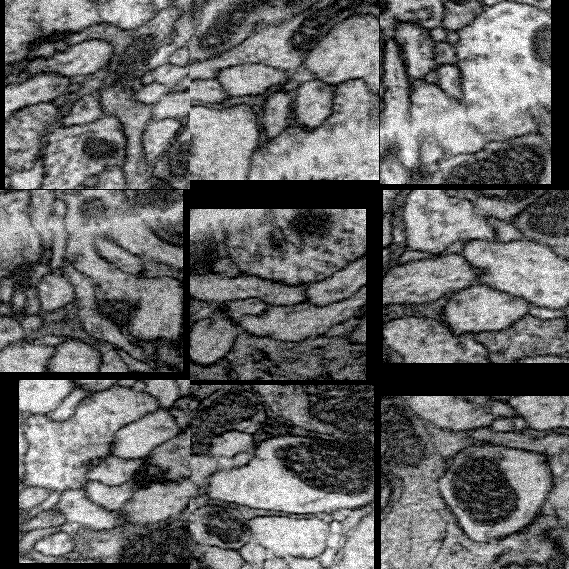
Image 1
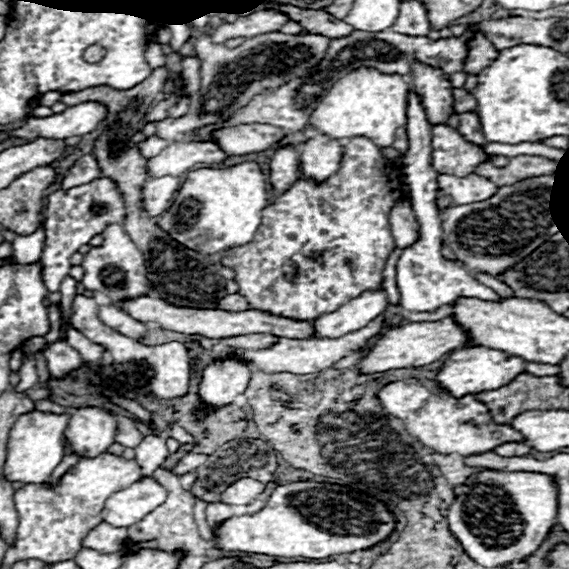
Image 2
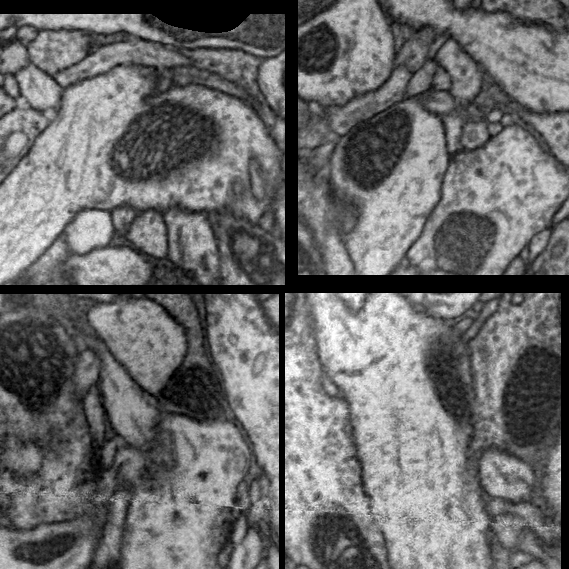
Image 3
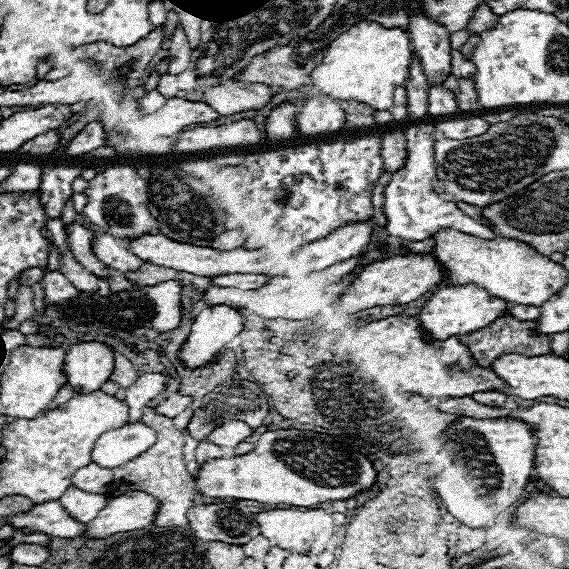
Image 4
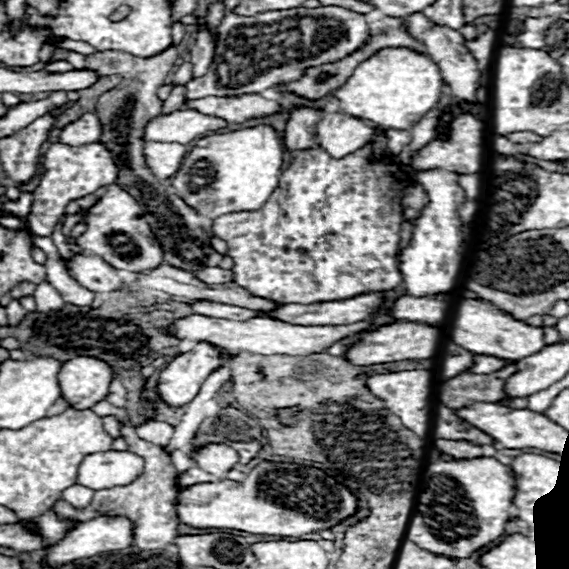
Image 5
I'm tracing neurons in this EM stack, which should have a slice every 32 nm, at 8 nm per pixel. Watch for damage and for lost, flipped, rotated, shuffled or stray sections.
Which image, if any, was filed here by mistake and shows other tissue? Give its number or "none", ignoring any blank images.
3

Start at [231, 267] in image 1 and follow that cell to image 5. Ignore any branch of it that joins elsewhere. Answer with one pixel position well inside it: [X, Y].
[218, 275]

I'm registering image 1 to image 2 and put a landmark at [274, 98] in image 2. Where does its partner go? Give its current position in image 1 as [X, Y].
[272, 38]

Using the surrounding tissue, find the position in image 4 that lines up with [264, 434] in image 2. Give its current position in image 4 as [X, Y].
[257, 377]

